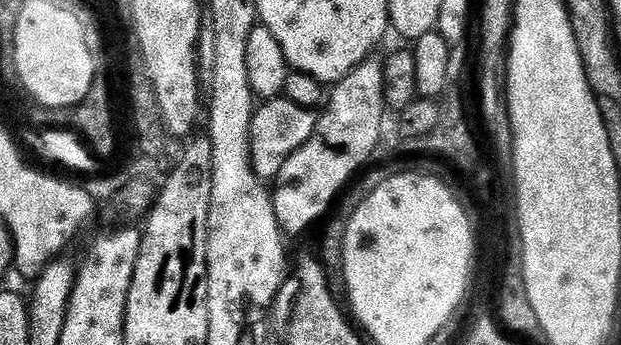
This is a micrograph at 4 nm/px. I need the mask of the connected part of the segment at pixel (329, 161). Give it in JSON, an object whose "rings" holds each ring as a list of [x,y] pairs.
{"rings":[[[368,58],[362,64],[358,64],[344,80],[339,81],[330,89],[322,112],[316,119],[315,133],[311,135],[309,142],[305,142],[305,146],[301,146],[292,154],[289,162],[285,162],[285,166],[281,166],[278,176],[273,181],[277,222],[288,237],[305,231],[314,220],[321,219],[320,221],[322,221],[324,219],[323,211],[327,207],[329,207],[328,209],[332,207],[336,197],[352,183],[353,177],[360,171],[358,168],[374,154],[375,147],[379,144],[379,135],[383,132],[383,112],[385,113],[382,63],[378,59],[375,61],[375,58]]]}

